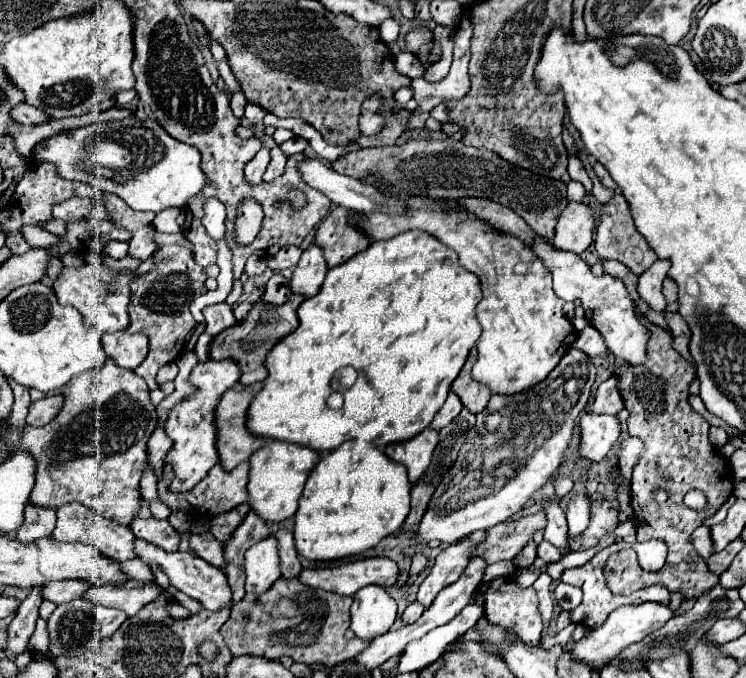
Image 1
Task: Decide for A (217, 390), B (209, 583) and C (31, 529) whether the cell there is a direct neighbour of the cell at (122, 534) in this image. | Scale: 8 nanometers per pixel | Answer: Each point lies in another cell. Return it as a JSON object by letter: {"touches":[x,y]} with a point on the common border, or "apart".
{"A":"apart","B":{"touches":[133,547]},"C":{"touches":[55,522]}}

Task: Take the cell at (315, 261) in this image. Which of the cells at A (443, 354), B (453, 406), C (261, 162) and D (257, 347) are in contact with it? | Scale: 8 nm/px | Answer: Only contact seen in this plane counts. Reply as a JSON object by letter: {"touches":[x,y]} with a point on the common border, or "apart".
{"A":{"touches":[321,285]},"B":"apart","C":"apart","D":{"touches":[299,293]}}

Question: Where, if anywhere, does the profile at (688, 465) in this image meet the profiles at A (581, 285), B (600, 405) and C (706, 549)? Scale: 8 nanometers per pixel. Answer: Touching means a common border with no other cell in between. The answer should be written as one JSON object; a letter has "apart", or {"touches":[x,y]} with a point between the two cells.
{"A":{"touches":[647,343]},"B":{"touches":[619,389]},"C":{"touches":[694,546]}}

